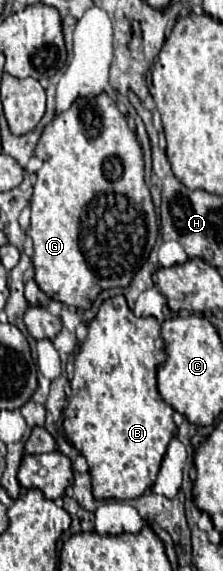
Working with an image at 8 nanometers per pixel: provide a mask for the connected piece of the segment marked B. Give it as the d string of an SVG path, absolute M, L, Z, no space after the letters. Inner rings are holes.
M124 295L102 301L98 315L88 323L86 341L74 355L74 377L70 379L72 395L62 413L62 427L68 441L88 461L92 493L98 501L140 497L156 481L164 451L176 435L176 425L172 421L174 409L162 401L156 387L156 371L164 359L166 351L160 337L160 323L154 317L136 317L126 305Z

